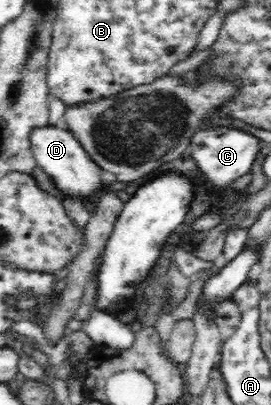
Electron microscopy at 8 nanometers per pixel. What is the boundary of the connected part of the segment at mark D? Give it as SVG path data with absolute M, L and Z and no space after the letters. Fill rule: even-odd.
M51 125L35 129L30 134L32 156L37 166L41 167L49 175L55 186L75 198L89 200L102 195L103 177L109 176L101 172L98 164L90 157L73 133L68 130L59 130Z

